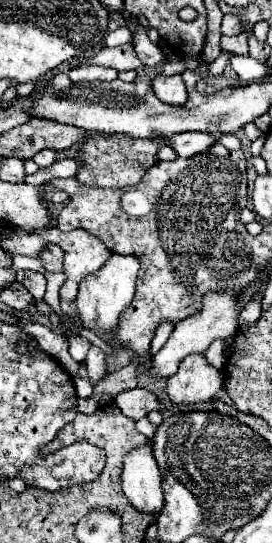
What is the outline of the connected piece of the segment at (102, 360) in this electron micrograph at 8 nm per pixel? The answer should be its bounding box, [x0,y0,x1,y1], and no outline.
[86,347,106,379]

